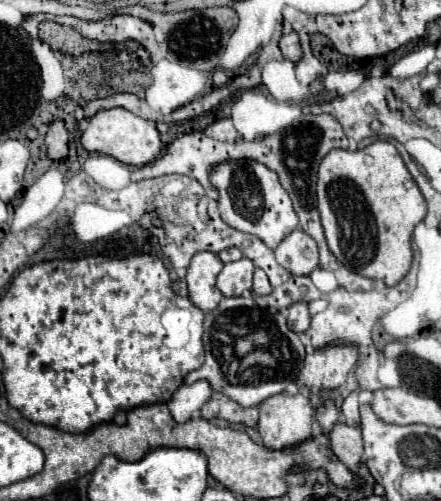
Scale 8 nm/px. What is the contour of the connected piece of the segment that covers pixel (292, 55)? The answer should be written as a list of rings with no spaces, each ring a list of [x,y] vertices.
[[[289,32],[289,34],[283,34],[281,40],[279,40],[279,48],[283,52],[283,56],[291,62],[297,62],[301,58],[301,46],[299,46],[299,36],[297,32]]]

